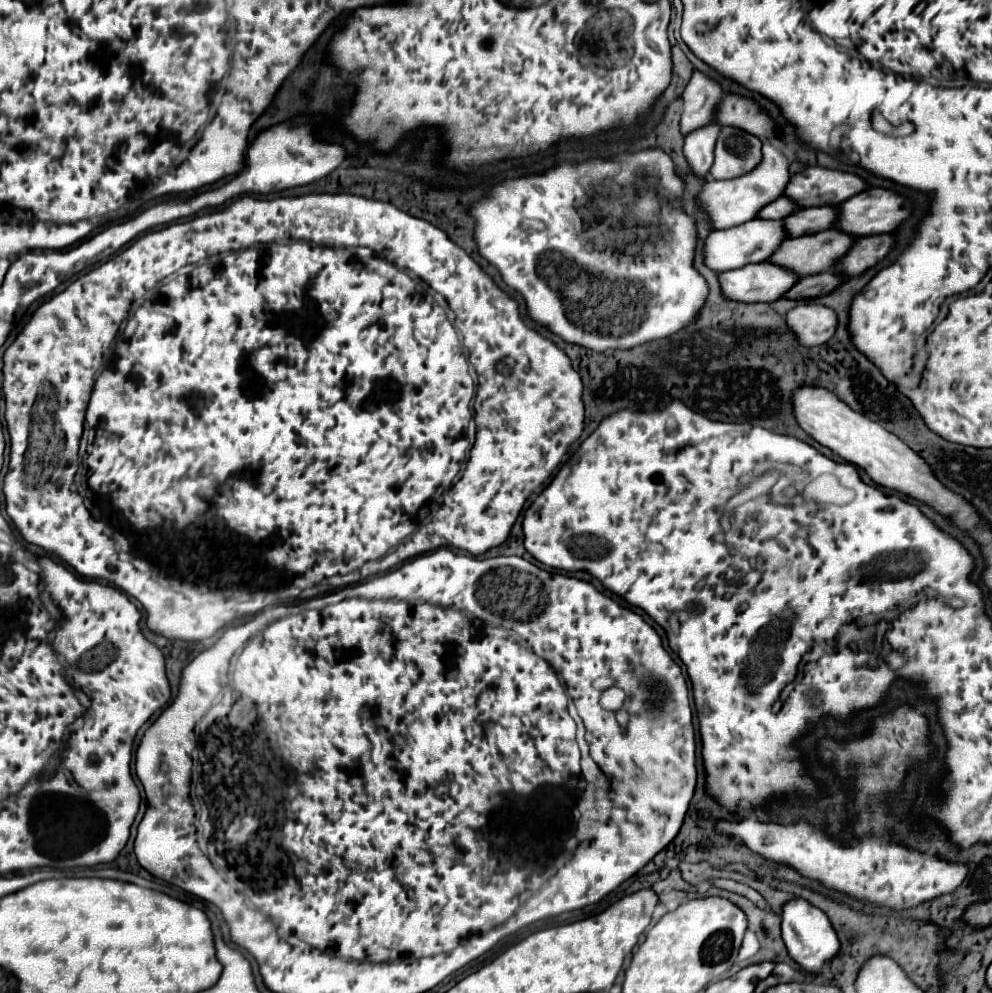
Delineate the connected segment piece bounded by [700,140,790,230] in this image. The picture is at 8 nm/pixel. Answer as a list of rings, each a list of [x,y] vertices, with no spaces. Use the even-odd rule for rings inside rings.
[[[766,140],[766,142],[762,142],[762,162],[756,168],[752,168],[750,172],[746,172],[738,178],[732,178],[732,180],[708,178],[708,182],[700,194],[700,200],[712,220],[714,230],[732,228],[732,226],[758,218],[758,212],[764,208],[764,204],[770,204],[784,194],[784,188],[790,180],[788,166],[790,166],[788,158]]]

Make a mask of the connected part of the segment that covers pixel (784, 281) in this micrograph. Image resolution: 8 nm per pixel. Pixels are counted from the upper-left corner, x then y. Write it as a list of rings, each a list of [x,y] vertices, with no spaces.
[[[758,262],[720,274],[722,292],[740,302],[772,302],[800,280],[800,276],[778,264]]]

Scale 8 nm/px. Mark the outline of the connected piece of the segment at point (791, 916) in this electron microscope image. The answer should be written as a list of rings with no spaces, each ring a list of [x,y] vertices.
[[[802,898],[790,900],[782,908],[782,940],[788,948],[790,958],[814,976],[820,976],[822,968],[840,954],[840,940],[826,914]]]

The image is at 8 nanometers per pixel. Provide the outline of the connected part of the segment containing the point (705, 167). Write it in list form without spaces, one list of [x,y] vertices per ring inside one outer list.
[[[712,122],[688,132],[684,142],[684,154],[698,176],[706,176],[714,162],[714,146],[720,134],[720,124]]]

